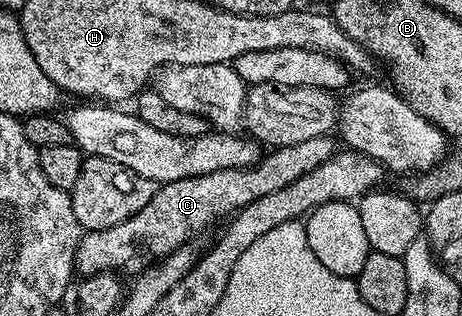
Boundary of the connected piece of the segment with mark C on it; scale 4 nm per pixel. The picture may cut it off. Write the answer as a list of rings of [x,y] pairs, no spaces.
[[[327,134],[308,138],[308,142],[296,142],[292,146],[267,151],[251,168],[216,170],[216,174],[200,174],[196,178],[180,178],[180,182],[168,182],[158,187],[148,206],[132,218],[120,222],[120,226],[108,226],[108,230],[86,232],[74,252],[74,267],[82,276],[94,276],[98,272],[114,272],[126,268],[141,256],[161,258],[176,251],[183,244],[193,241],[197,232],[205,230],[217,220],[225,221],[244,206],[272,194],[272,190],[284,190],[296,178],[304,178],[308,170],[316,170],[335,156],[335,137]]]

